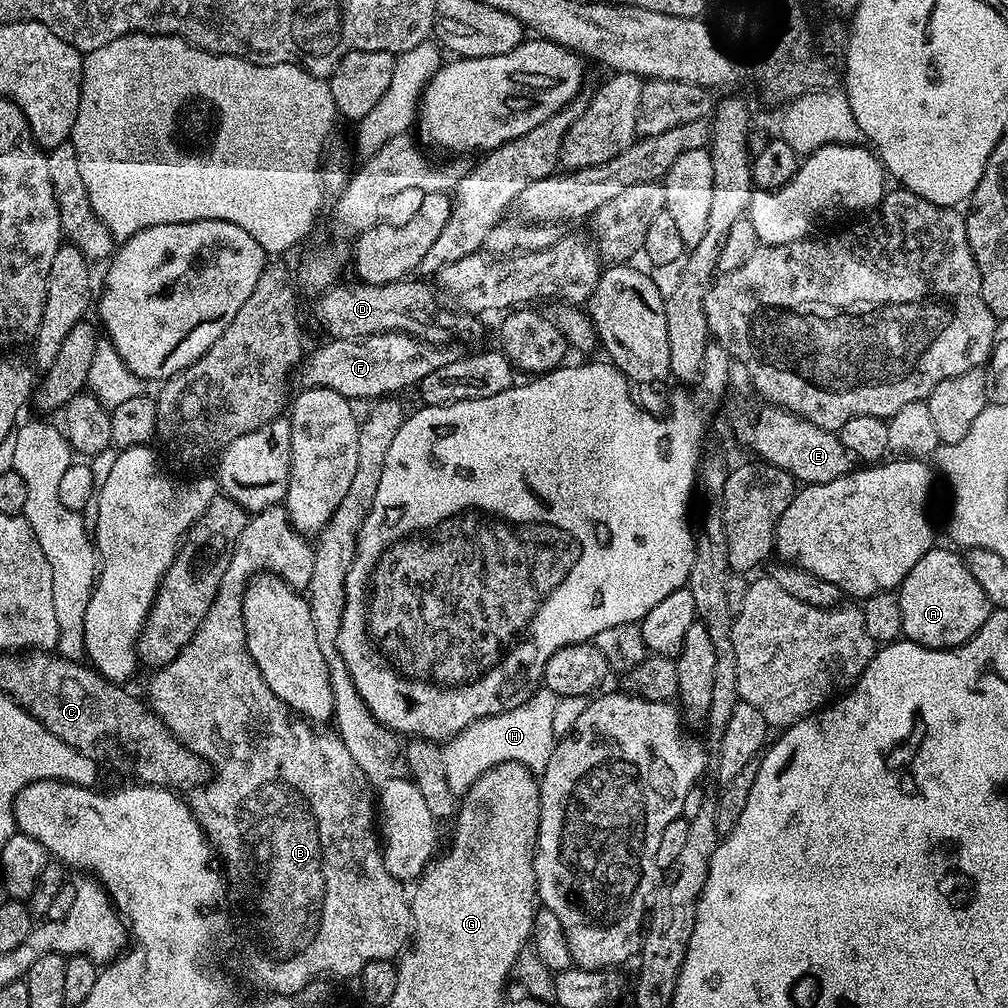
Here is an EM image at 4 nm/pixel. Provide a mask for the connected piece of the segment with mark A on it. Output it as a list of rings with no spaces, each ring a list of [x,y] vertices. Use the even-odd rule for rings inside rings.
[[[934,546],[922,554],[914,570],[906,574],[898,589],[902,606],[902,633],[924,648],[950,649],[966,644],[994,611],[986,598],[986,590],[978,586],[974,574],[970,574],[964,565],[963,555],[948,548]]]

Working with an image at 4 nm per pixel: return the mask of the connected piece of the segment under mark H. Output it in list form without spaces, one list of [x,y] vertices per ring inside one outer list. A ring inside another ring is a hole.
[[[541,686],[533,692],[529,700],[522,702],[522,706],[474,722],[469,728],[462,730],[443,745],[446,778],[450,781],[450,790],[454,790],[456,797],[463,798],[470,790],[470,786],[474,786],[478,777],[499,764],[518,763],[526,766],[533,774],[543,772],[546,762],[550,762],[550,754],[554,750],[557,739],[572,731],[574,723],[578,722],[579,716],[586,710],[588,701],[587,696],[558,697],[548,688]]]

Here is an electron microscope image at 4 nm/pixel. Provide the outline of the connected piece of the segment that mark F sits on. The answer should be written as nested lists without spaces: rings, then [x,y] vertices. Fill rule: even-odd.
[[[379,332],[358,340],[329,339],[327,343],[305,355],[298,368],[301,385],[329,388],[353,402],[372,402],[385,394],[400,394],[396,392],[403,388],[415,389],[426,374],[434,374],[438,366],[450,366],[450,362],[459,360],[462,355],[461,349],[448,348],[452,346],[443,343],[431,344],[407,332]]]

